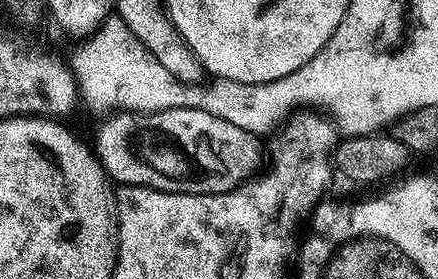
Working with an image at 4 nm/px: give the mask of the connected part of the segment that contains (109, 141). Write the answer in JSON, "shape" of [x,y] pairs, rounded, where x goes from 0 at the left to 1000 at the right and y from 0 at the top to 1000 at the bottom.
{"shape":[[[420,384],[358,401],[269,401],[235,437],[242,441],[224,466],[219,548],[244,627],[269,659],[336,667],[404,695],[509,695],[573,649],[591,620],[589,591],[598,581],[591,484],[470,398]]]}

